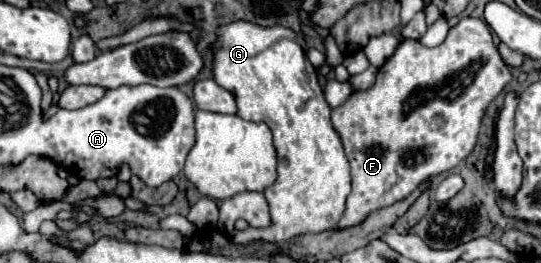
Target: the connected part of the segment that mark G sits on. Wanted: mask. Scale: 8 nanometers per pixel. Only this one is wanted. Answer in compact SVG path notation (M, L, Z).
M232 21L216 29L216 41L210 45L214 51L212 57L212 75L214 81L230 91L238 105L238 115L246 121L264 121L274 135L274 147L278 155L278 177L264 189L264 197L270 207L272 223L264 229L248 229L246 233L234 231L234 243L250 243L256 239L268 243L282 243L296 235L320 233L334 229L338 219L344 213L346 197L350 193L350 165L346 161L342 141L334 127L330 125L330 107L318 85L318 75L312 63L306 59L304 49L296 41L296 33L288 27L262 27L250 21Z

